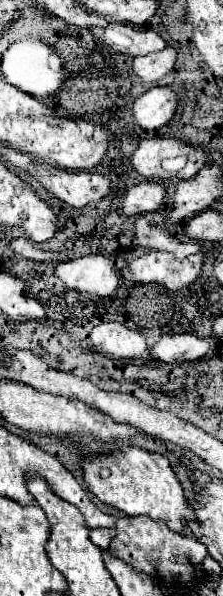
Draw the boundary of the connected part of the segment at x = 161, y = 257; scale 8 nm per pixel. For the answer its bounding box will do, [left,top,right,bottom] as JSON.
[128,252,204,290]

